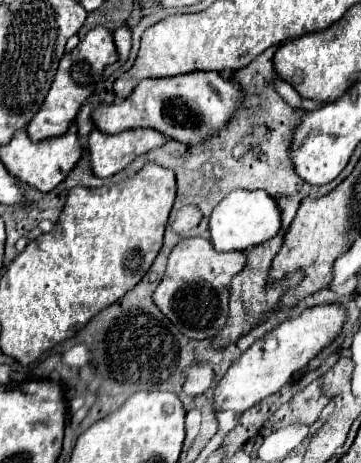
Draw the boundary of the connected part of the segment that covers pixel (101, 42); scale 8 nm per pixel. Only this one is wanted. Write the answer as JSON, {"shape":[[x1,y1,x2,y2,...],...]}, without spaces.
{"shape":[[97,26,93,30,87,32,87,36,77,44,75,50,67,52,61,62,59,62,59,70,55,74,55,80,43,100,43,106,37,110,35,118,27,124,27,134,33,142,51,138,51,136,59,136,67,130,67,126,73,122,77,110,81,108,81,104,91,98,97,90,97,84,101,80,103,68,107,64,113,64,117,60,117,50,113,44,113,34,111,30,107,30,105,26]]}

